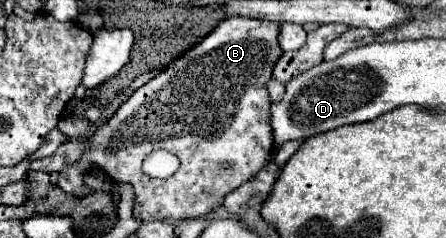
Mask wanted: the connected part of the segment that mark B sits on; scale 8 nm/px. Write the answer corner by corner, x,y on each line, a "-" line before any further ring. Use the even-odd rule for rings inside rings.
243,16
225,18
207,38
203,38
203,42
195,44
191,50
187,50
187,54
179,56
153,80
135,90
121,104
121,108
85,140
87,148
83,156
75,164
61,170
59,188
71,196
87,196
91,190
85,186
83,178
97,168
113,182
133,186
133,218
137,218
139,222
167,218
187,220
199,216
205,218
207,214
223,206
223,198
229,192
251,180
273,158
273,134
269,126
271,98
267,94
267,80
271,78
275,62
283,54
277,46
277,36
279,24
275,22
-
157,148
169,150
181,160
179,172
175,172
171,178
149,178
141,170
143,158
-
223,162
231,164
231,168
221,168

